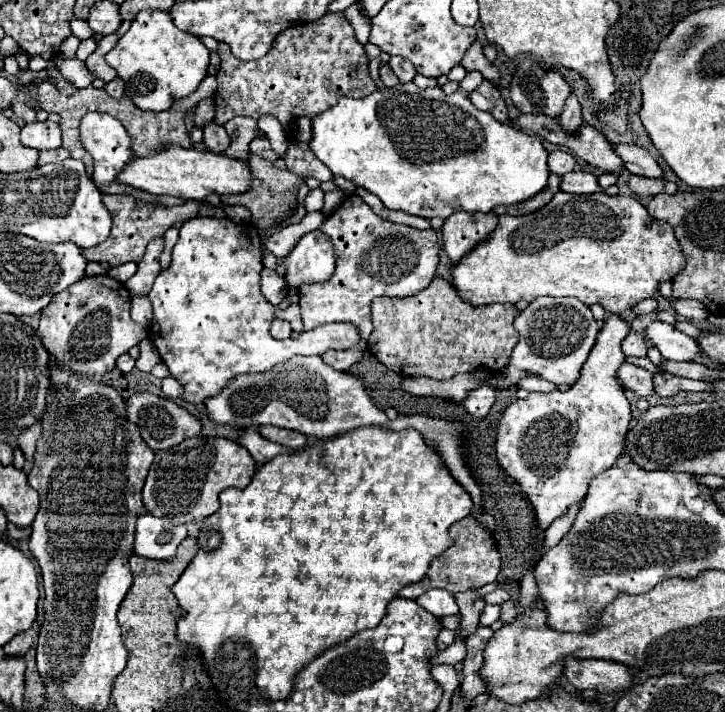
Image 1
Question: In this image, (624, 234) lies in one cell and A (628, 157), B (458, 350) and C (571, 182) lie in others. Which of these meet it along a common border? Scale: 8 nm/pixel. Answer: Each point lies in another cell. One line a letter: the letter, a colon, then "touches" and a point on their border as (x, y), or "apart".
A: apart
B: touches (478, 306)
C: touches (578, 194)

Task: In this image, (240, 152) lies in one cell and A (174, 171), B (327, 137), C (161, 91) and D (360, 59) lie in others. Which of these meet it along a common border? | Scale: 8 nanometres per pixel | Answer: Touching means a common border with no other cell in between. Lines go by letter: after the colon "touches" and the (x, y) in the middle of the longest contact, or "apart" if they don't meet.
A: touches (234, 159)
B: apart
C: apart
D: touches (241, 116)

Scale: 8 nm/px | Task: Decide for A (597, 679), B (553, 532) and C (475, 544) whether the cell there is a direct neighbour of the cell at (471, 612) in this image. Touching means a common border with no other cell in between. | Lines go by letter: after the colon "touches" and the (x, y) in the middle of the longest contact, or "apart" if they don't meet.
A: apart
B: apart
C: touches (466, 590)

